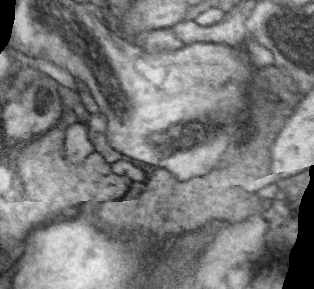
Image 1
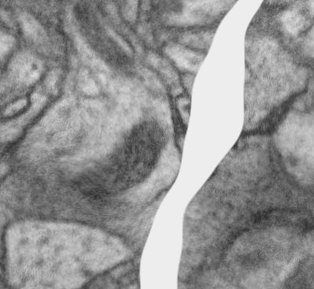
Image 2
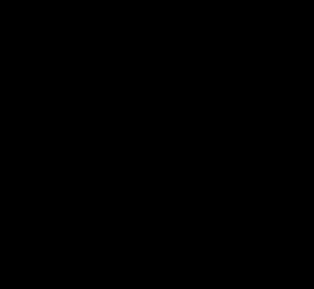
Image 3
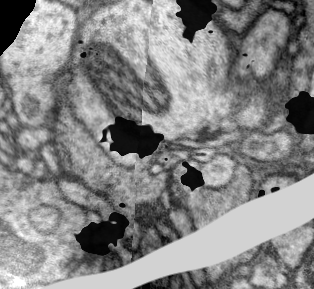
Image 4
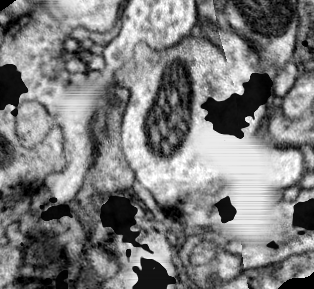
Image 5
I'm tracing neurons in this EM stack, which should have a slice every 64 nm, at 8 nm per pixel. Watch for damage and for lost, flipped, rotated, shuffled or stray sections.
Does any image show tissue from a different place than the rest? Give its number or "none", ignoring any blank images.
none

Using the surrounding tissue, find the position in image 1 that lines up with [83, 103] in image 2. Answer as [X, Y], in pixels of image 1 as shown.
[176, 71]

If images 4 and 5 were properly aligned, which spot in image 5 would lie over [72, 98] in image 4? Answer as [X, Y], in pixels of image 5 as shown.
[142, 77]

